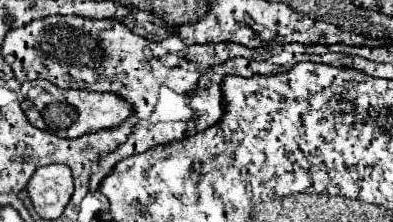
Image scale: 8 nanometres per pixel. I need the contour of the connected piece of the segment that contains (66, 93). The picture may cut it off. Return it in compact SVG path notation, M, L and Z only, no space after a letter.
M26 81L22 83L22 97L26 97L28 89L30 87L42 87L42 93L36 97L36 101L30 101L30 99L24 99L20 105L22 105L22 111L24 115L28 117L28 121L42 129L42 131L50 131L50 133L56 133L58 137L80 137L84 133L92 133L92 131L100 131L100 129L112 129L112 127L118 127L130 113L132 113L132 107L116 97L114 93L96 93L96 91L74 91L74 89L60 89L48 81Z

